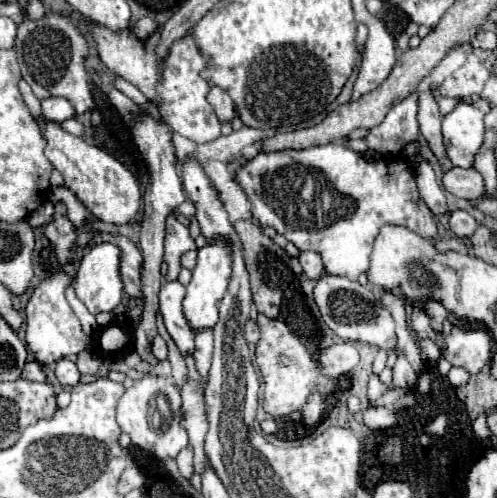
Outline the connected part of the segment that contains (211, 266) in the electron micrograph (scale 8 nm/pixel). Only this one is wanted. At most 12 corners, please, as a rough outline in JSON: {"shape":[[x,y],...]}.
{"shape":[[224,240],[198,250],[182,302],[192,332],[214,328],[232,272]]}

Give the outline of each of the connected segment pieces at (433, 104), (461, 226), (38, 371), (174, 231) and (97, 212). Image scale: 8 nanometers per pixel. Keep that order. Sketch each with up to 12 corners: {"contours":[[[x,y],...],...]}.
{"contours":[[[430,88],[418,92],[420,134],[440,158],[452,168],[444,156],[442,116]],[[464,210],[450,214],[450,230],[470,238],[478,222]],[[34,360],[24,364],[22,378],[44,382],[46,374]],[[174,214],[166,220],[166,280],[178,278],[182,254],[194,250],[188,228]],[[46,120],[46,158],[108,224],[136,218],[138,180]]]}

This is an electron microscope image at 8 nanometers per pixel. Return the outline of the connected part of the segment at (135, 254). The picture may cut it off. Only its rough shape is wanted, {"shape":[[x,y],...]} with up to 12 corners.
{"shape":[[94,232],[86,248],[110,242],[120,248],[124,292],[140,296],[142,252],[126,236]]}

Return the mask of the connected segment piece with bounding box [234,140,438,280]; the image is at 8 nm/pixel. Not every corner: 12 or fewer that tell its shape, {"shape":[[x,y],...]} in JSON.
{"shape":[[346,140],[236,170],[252,218],[358,280],[384,224],[436,222],[404,160]]}

